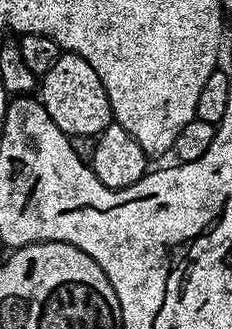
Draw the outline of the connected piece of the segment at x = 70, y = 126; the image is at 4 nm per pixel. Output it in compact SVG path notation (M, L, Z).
M60 54L50 73L46 73L39 80L38 98L46 113L50 113L54 125L58 125L58 129L62 129L69 137L100 135L113 122L112 103L108 100L106 89L102 89L98 73L94 73L94 69L90 69L90 65L82 61L80 55Z

